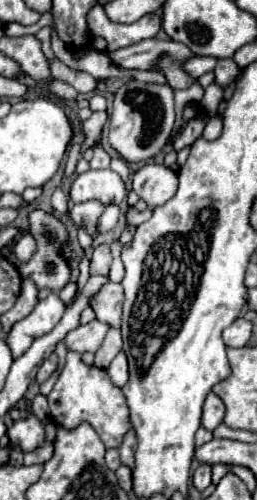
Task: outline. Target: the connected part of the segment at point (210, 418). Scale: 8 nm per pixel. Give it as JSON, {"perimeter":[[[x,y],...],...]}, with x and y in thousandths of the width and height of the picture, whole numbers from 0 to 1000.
{"perimeter":[[[813,786],[805,798],[798,798],[798,810],[790,810],[782,850],[805,862],[837,862],[837,854],[868,846],[868,834],[875,834],[875,810],[868,810],[868,802],[837,786]]]}

